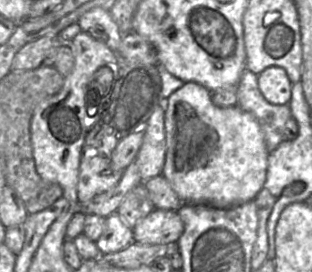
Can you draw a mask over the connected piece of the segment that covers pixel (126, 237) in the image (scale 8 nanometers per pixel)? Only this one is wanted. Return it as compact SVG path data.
M117 212L106 217L105 229L96 245L100 254L118 252L129 246L133 240L133 231Z

